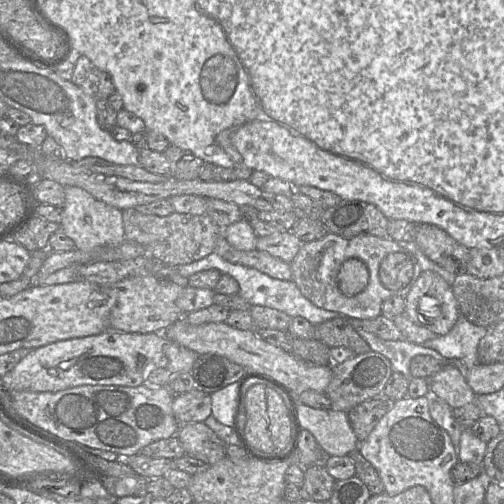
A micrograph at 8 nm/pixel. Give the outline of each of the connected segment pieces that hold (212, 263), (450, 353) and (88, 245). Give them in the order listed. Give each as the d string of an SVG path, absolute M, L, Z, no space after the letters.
M215 252L210 253L209 255L198 261L180 265L177 266L176 268L179 275L184 279L188 279L190 275L200 271L217 269L221 273L229 274L238 282L239 294L246 301L248 301L251 306L266 306L270 308L275 308L285 312L291 317L296 317L296 316L304 317L314 325L318 325L327 320L333 319L338 316L342 316L339 315L337 312L328 311L314 305L301 293L297 285L292 280L280 280L272 278L255 268L250 268L243 265L230 263L224 260Z
M460 316L450 332L421 344L436 351L440 357L451 363L465 363L466 368L478 363L478 345L486 327L477 326Z
M65 186L61 230L73 240L76 249L82 252L93 252L106 246L118 246L126 241L122 211L97 200L84 189L75 186Z

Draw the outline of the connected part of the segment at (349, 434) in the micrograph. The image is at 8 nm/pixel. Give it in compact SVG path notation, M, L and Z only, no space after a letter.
M298 402L295 419L298 434L302 429L308 430L327 456L346 456L358 448L346 412L315 409Z

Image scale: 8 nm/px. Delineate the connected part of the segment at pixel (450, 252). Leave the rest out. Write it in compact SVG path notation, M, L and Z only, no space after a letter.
M416 224L413 243L437 266L455 275L466 274L468 250L442 229L430 224Z

